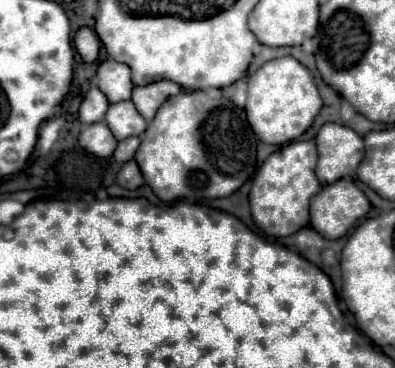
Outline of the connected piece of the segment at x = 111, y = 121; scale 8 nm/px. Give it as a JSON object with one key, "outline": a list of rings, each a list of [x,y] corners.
{"outline":[[[131,100],[111,104],[105,114],[105,124],[109,130],[113,130],[113,136],[117,140],[125,140],[129,136],[141,136],[147,130],[147,122],[137,114]]]}

